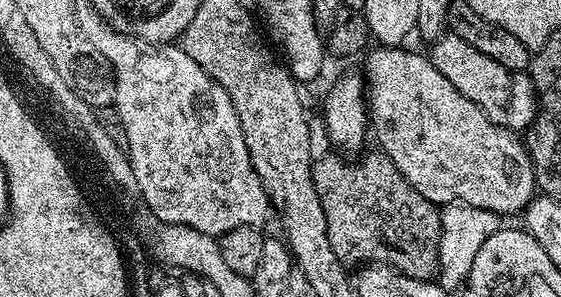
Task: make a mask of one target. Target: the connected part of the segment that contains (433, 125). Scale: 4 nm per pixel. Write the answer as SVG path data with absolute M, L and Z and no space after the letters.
M404 48L375 49L379 50L372 49L366 55L365 101L369 107L369 130L379 141L378 149L387 155L401 176L405 176L425 200L436 204L460 201L465 206L485 208L500 216L522 215L537 194L535 169L524 139L516 131L491 122L469 96L461 96L461 92L433 68L426 53L414 54Z

